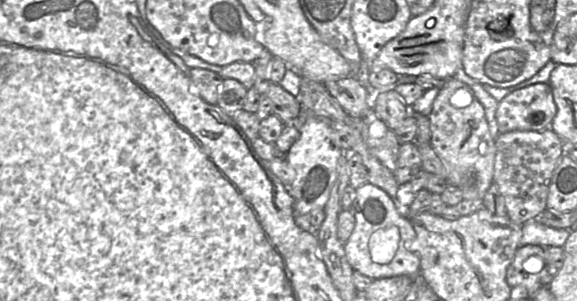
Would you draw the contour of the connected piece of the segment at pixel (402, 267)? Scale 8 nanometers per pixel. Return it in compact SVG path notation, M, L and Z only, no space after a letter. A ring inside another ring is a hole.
M366 182L355 191L356 198L351 209L355 217L355 226L344 243L346 258L353 270L372 280L398 275L417 277L420 259L416 253L405 248L405 242L413 241L416 237L410 219L397 211L393 199L381 188Z

